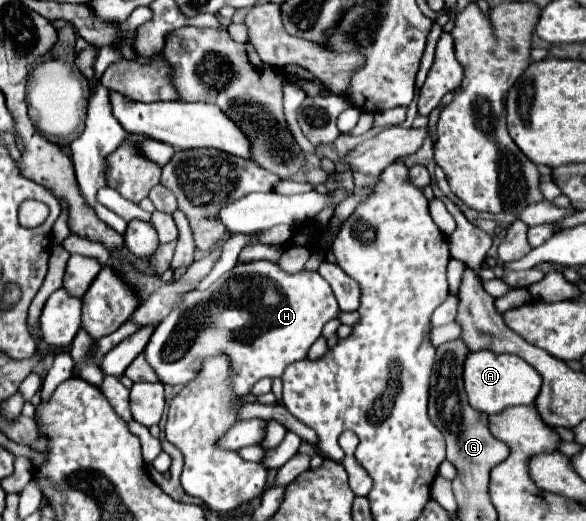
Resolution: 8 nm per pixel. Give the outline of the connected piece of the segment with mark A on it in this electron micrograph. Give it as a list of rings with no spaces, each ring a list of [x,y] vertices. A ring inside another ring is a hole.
[[[492,350],[470,352],[464,360],[464,390],[468,394],[468,402],[474,410],[496,414],[508,406],[532,404],[540,392],[542,378],[540,374],[526,364],[520,356],[514,354],[496,354]]]

